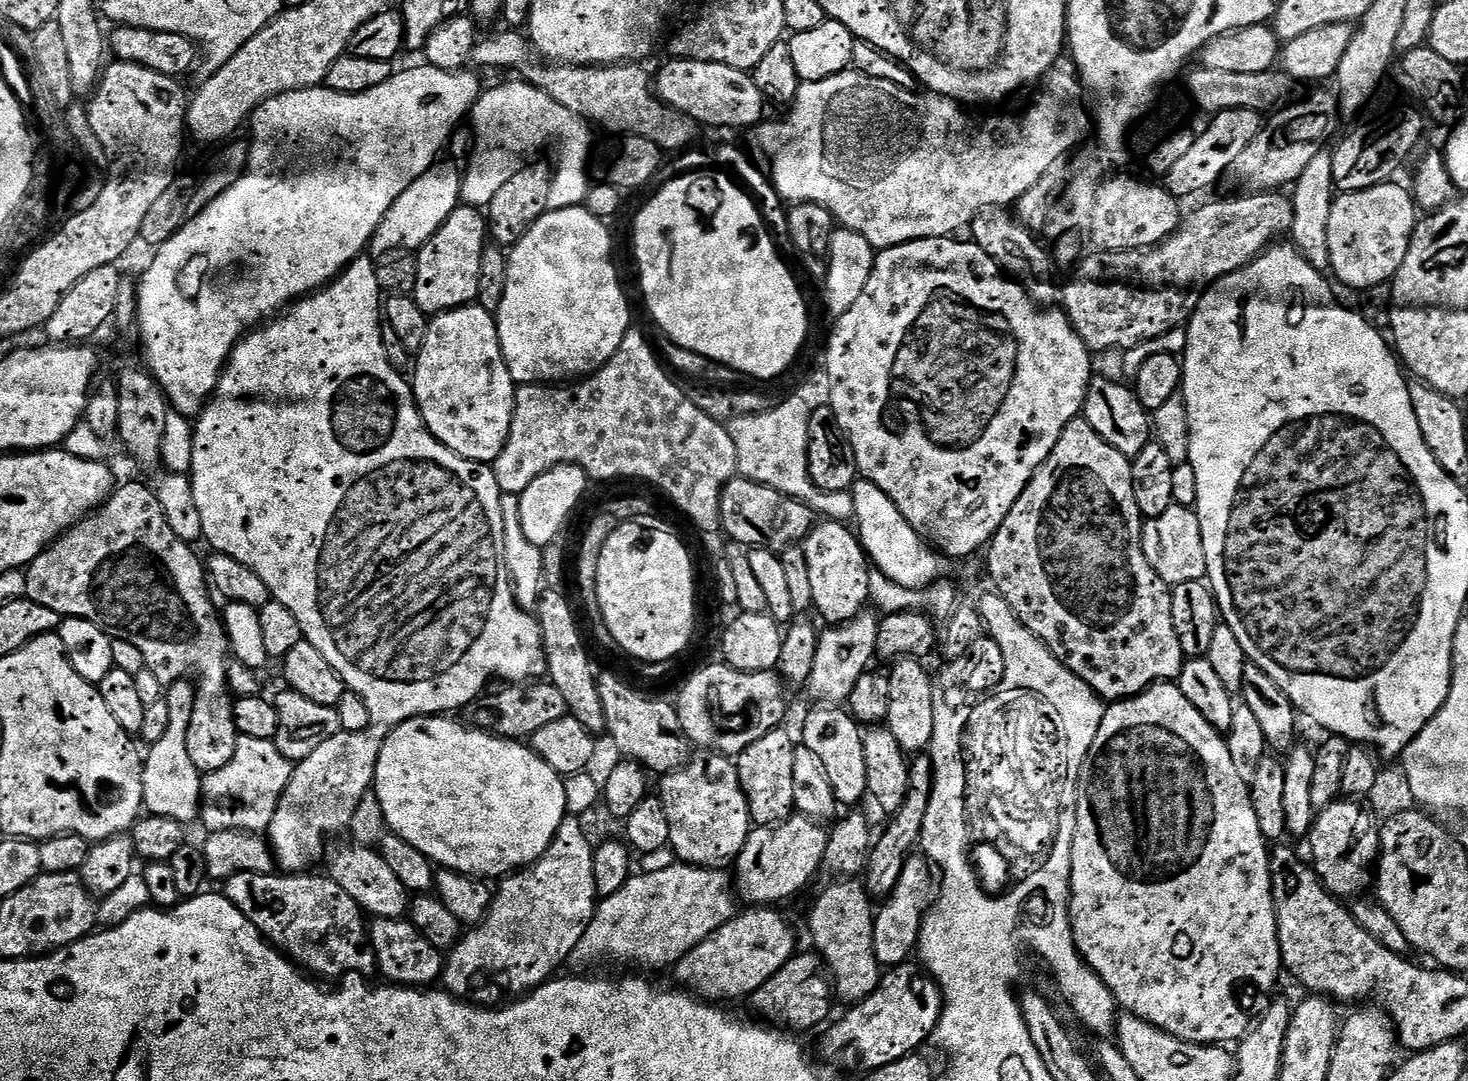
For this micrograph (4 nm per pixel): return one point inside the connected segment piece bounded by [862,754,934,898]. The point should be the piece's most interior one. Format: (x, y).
(891, 850)

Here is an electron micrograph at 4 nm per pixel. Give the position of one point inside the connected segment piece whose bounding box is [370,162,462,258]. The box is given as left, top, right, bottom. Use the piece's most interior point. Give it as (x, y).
(415, 218)

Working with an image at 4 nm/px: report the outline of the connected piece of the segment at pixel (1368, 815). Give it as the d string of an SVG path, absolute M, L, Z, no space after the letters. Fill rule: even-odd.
M1338 798L1336 801L1329 806L1329 808L1323 809L1317 815L1316 822L1312 826L1311 832L1308 833L1306 837L1306 843L1312 847L1312 858L1310 857L1311 863L1314 865L1315 872L1317 877L1321 880L1321 882L1325 885L1325 887L1332 893L1333 896L1337 898L1345 898L1344 896L1356 896L1352 898L1360 898L1364 891L1371 889L1374 884L1374 865L1380 854L1380 829L1382 827L1381 821L1378 819L1376 821L1376 816L1372 812L1367 812L1364 808L1359 808L1359 803L1353 802L1348 798Z

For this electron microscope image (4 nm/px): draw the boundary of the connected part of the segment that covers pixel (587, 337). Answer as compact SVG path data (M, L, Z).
M586 206L563 207L553 207L537 218L536 224L511 249L512 256L507 257L505 296L498 311L496 329L504 361L518 386L551 385L569 378L591 376L616 353L624 335L633 327L628 296L612 261L612 236L604 225L607 223Z

